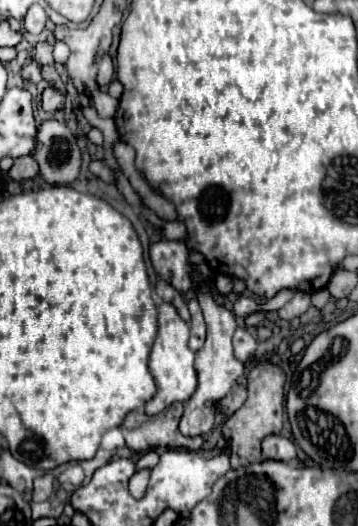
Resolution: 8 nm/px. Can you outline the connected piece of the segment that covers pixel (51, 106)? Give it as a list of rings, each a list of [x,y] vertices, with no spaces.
[[[46,86],[42,92],[42,108],[46,112],[56,112],[56,110],[64,110],[64,94],[54,88],[54,86]]]

